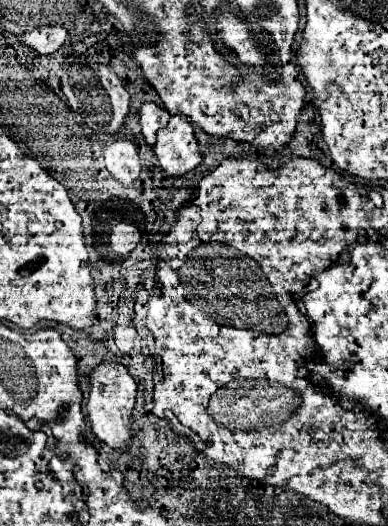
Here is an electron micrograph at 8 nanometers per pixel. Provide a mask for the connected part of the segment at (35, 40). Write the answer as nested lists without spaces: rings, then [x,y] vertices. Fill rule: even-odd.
[[[59,25],[55,27],[35,27],[31,31],[25,31],[21,35],[21,43],[25,43],[27,47],[43,53],[43,55],[49,55],[53,51],[57,51],[67,39],[67,31]]]

